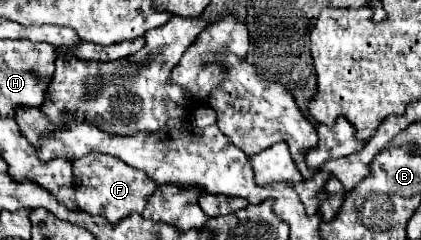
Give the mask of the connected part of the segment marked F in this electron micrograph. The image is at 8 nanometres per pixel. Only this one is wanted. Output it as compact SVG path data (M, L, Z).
M91 152L79 160L73 160L73 178L75 178L75 202L81 210L89 214L105 216L109 222L119 222L133 212L143 212L147 200L157 190L157 184L147 178L143 170L127 166L115 156Z

